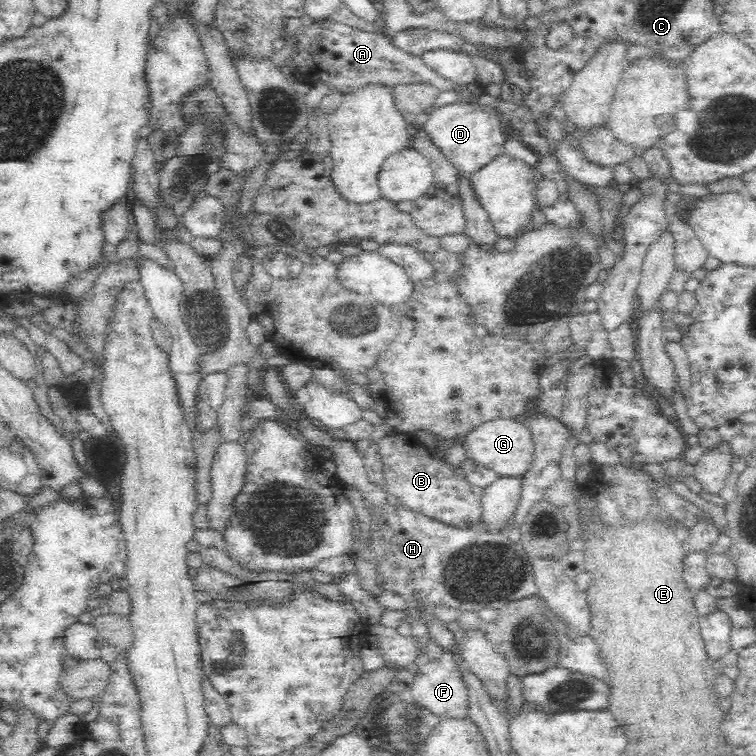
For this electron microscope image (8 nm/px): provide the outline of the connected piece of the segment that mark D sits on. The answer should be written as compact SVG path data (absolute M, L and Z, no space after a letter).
M458 102L434 108L429 112L428 120L419 127L462 178L471 177L496 157L505 154L504 144L508 136L501 117L497 112L480 111L472 104Z

